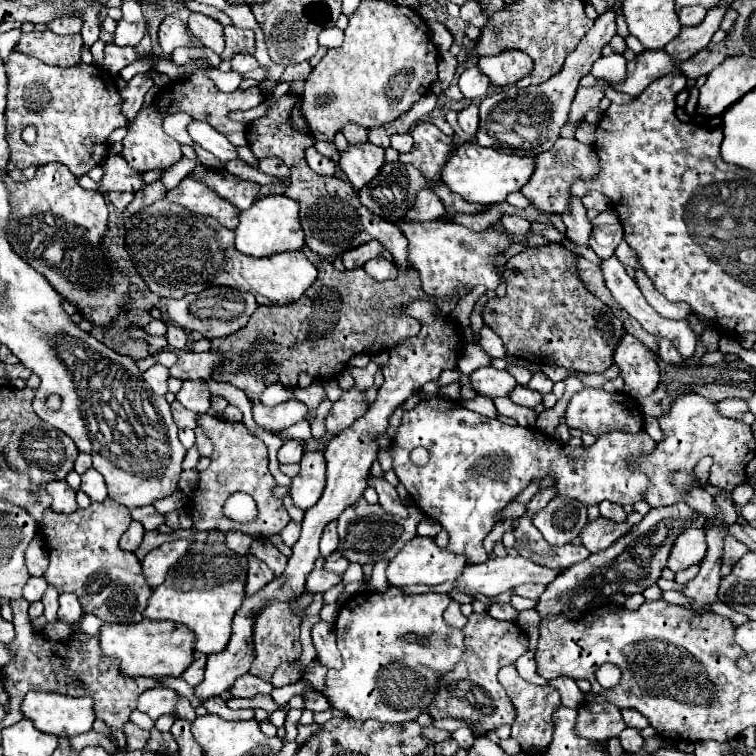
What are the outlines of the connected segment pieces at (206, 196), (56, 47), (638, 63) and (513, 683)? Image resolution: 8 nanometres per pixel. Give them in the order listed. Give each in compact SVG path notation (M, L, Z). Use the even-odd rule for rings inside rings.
M191 174L185 176L179 186L167 192L167 200L185 206L191 212L217 218L227 228L235 228L239 224L239 210Z
M33 30L29 34L23 34L17 48L23 54L31 54L47 64L53 66L75 66L81 62L81 46L83 40L79 34L73 36L57 36L49 30L39 32Z
M645 50L639 56L635 56L631 62L627 62L625 82L613 84L613 90L629 96L639 96L643 88L647 88L653 80L671 72L671 68L673 68L673 60L663 50L655 50L655 52Z
M503 666L499 670L499 684L505 688L517 712L517 718L511 724L511 738L515 738L521 744L523 752L543 754L547 750L547 744L551 744L551 736L553 736L553 712L555 708L561 706L559 692L551 686L537 686L537 684L523 680L517 674L515 666Z

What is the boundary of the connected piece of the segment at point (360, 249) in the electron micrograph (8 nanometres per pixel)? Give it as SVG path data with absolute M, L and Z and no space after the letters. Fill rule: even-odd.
M371 240L371 242L363 244L363 246L357 246L357 248L349 250L349 252L345 252L345 254L343 254L343 264L345 264L347 270L363 268L369 260L381 256L383 250L385 250L383 244L379 244L377 240Z

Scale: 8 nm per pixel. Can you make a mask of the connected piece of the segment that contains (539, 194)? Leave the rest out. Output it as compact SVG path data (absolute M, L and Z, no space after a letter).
M559 138L555 146L549 152L543 152L537 156L537 168L531 176L529 184L523 186L523 194L543 212L555 212L561 214L567 210L569 198L571 198L571 184L577 178L595 178L599 174L599 158L595 156L595 150L591 146L585 146L577 142L575 138Z

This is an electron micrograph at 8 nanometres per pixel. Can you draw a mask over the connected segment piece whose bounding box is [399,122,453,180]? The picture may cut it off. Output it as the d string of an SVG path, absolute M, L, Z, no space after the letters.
M421 122L411 130L411 136L415 138L415 144L407 154L401 154L399 162L415 166L421 170L423 178L431 180L431 176L437 176L447 162L447 156L453 150L453 138L445 136L431 122Z

